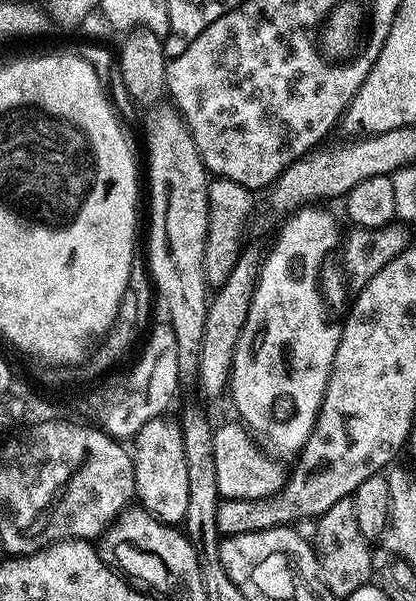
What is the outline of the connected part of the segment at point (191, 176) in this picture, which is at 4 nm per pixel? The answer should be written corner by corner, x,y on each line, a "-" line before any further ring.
177,107
158,108
146,120
146,164
150,167
150,258
148,276
154,279
166,303
168,323
176,334
179,355
179,385
184,393
199,387
200,356
204,350
204,322
208,307
208,285
204,274
204,246
208,238
208,190
206,164
196,150
189,126

